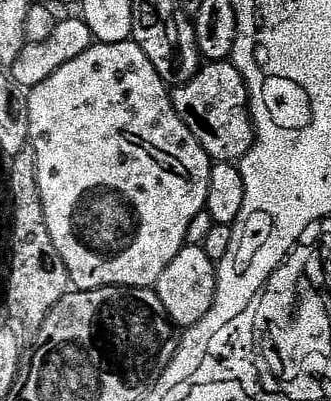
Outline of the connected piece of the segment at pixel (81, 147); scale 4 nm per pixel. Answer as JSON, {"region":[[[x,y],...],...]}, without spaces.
{"region":[[[133,41],[125,43],[100,43],[95,42],[87,51],[80,53],[80,57],[76,57],[72,61],[68,61],[68,65],[60,65],[60,69],[56,69],[56,73],[52,73],[52,77],[48,77],[48,81],[42,81],[40,85],[29,88],[28,98],[25,100],[30,110],[30,142],[29,146],[34,147],[32,158],[36,165],[36,173],[38,174],[38,188],[40,189],[40,201],[44,205],[44,217],[48,225],[48,233],[52,237],[52,245],[56,245],[56,253],[64,261],[64,265],[70,274],[71,284],[80,291],[95,291],[101,287],[148,287],[153,288],[158,282],[160,273],[164,273],[164,269],[168,269],[168,265],[182,252],[182,248],[187,246],[187,237],[189,226],[201,211],[206,210],[206,202],[208,201],[208,189],[210,188],[210,168],[212,160],[208,157],[208,153],[200,145],[200,141],[196,141],[196,137],[192,137],[192,129],[188,129],[188,125],[184,125],[184,121],[180,117],[180,113],[176,113],[174,108],[174,96],[171,88],[166,88],[163,72],[158,71],[152,65],[152,61],[144,53],[144,49],[140,49],[138,44]]]}

